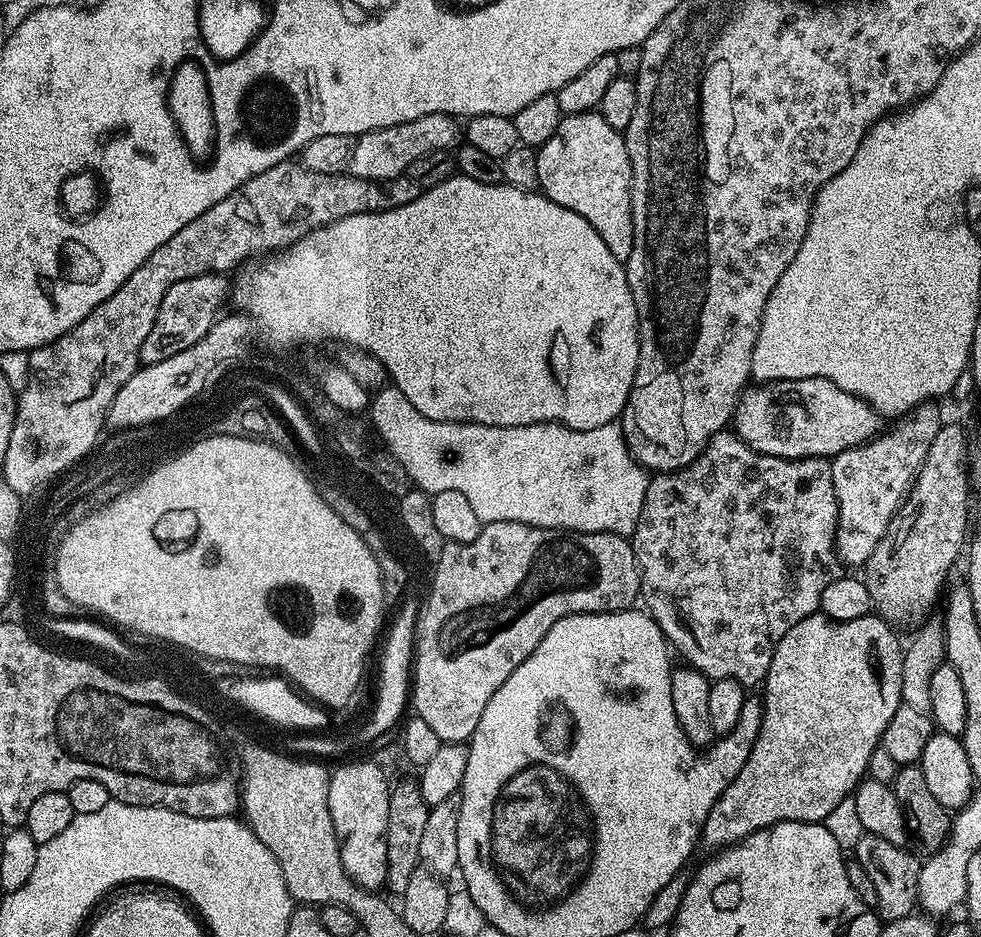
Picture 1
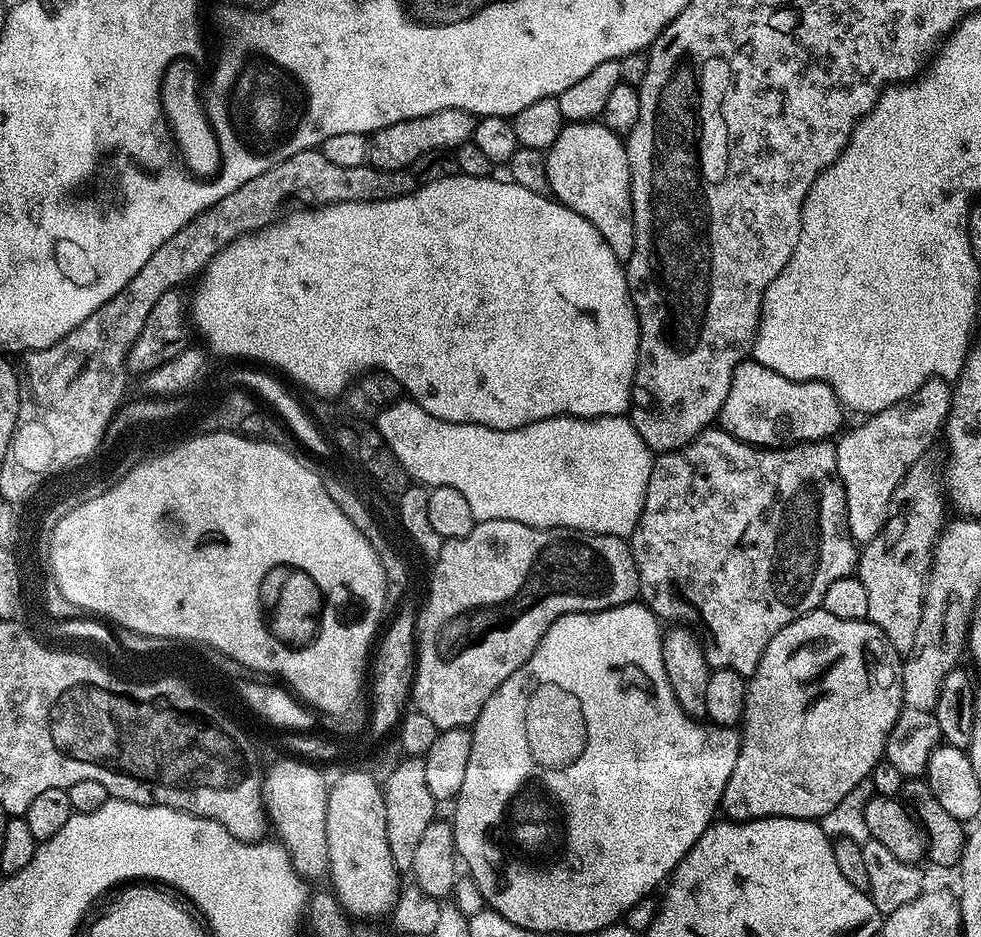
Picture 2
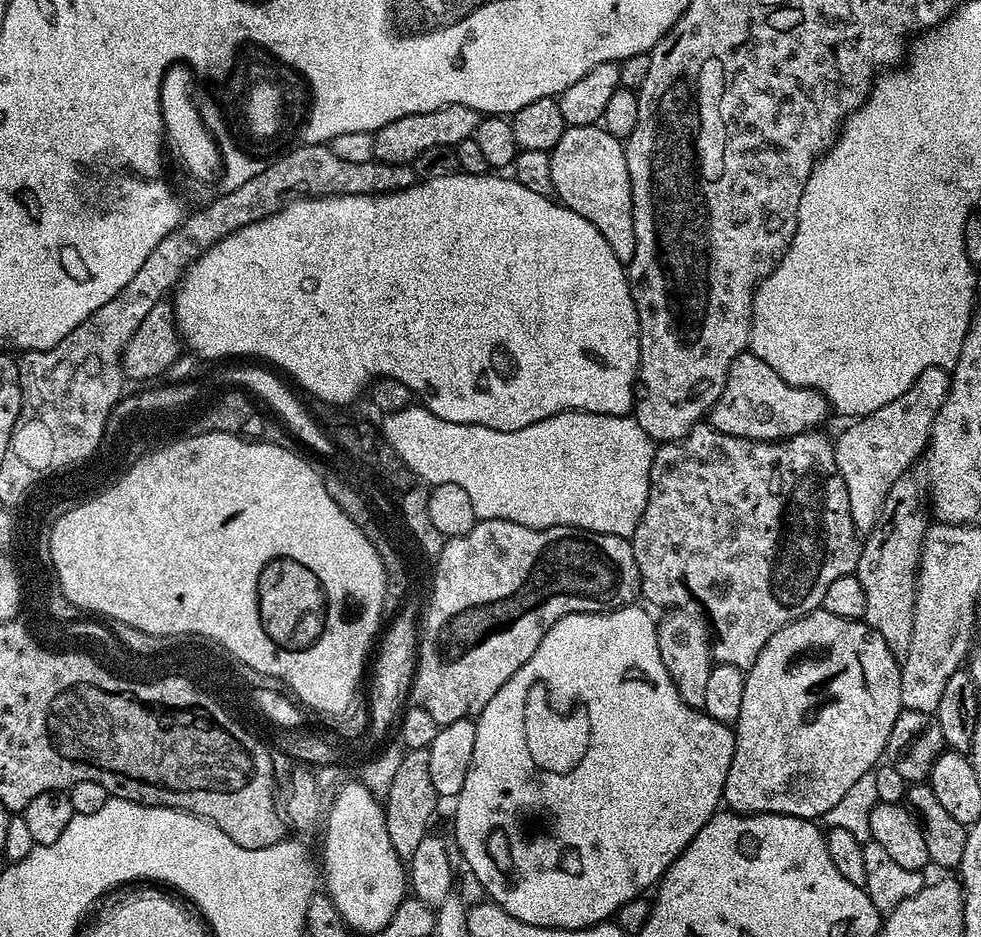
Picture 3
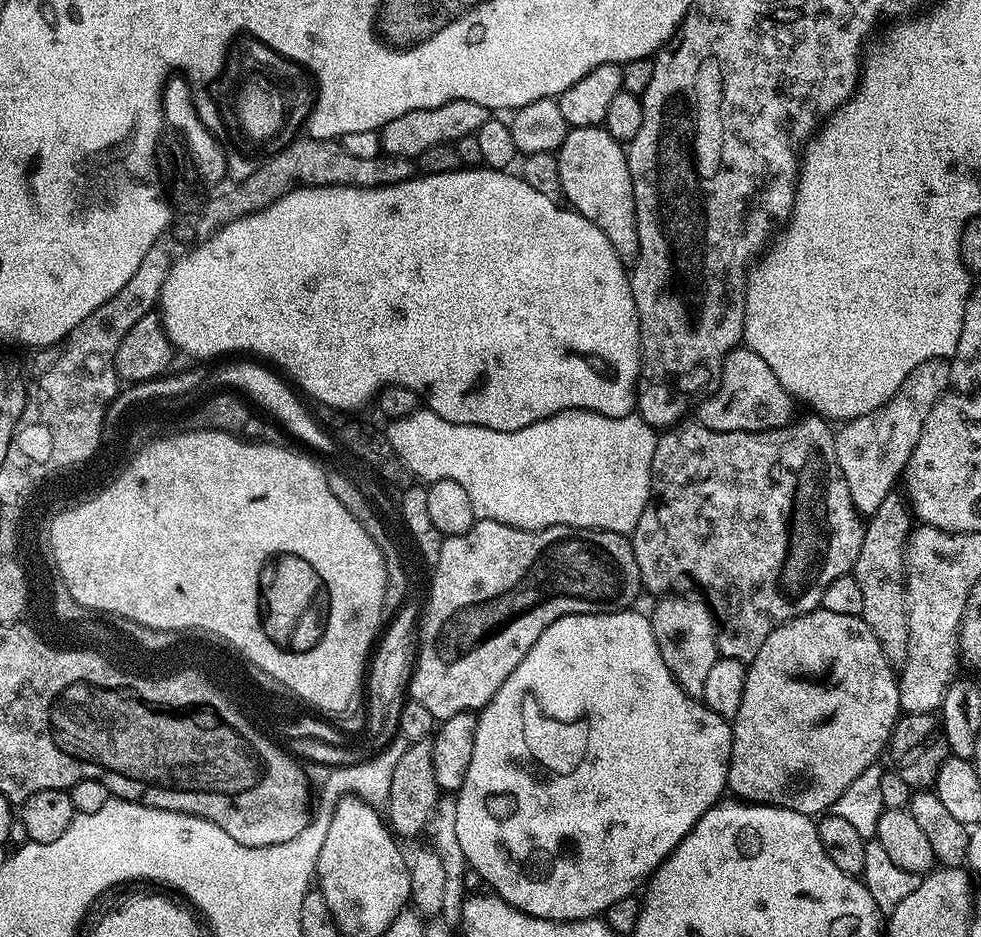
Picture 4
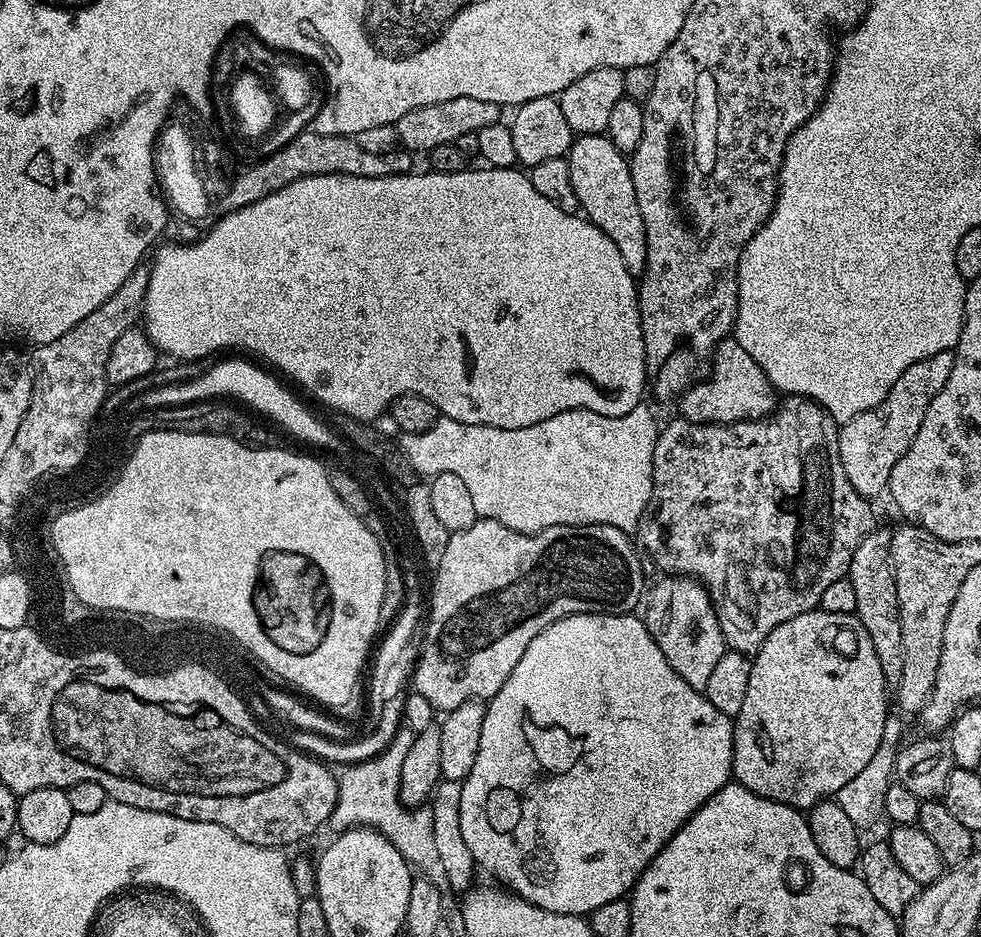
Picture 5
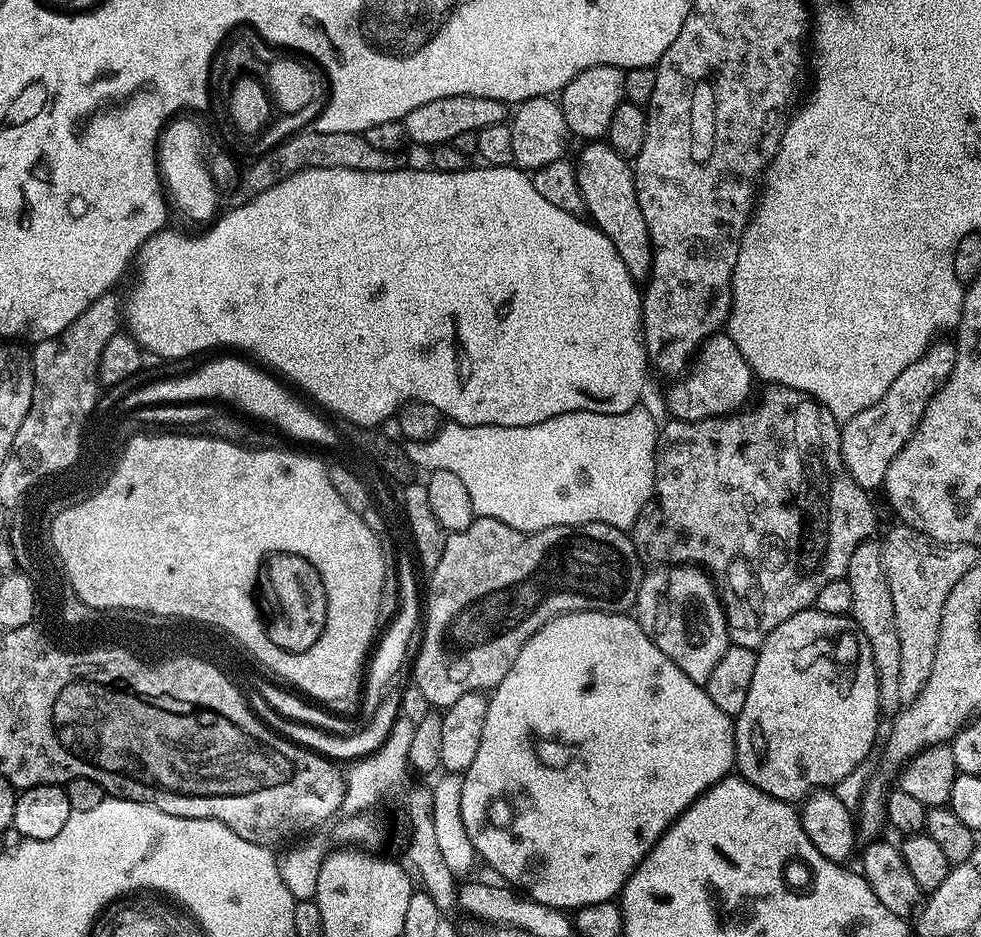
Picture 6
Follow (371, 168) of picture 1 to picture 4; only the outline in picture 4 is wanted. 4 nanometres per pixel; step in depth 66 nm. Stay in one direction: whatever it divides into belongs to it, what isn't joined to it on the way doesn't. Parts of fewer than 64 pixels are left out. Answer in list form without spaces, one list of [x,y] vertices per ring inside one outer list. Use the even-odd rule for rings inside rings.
[[[451,100],[442,106],[410,110],[379,129],[380,147],[390,156],[415,158],[422,154],[422,150],[430,150],[430,146],[455,144],[462,138],[474,136],[489,119],[489,108],[469,100]]]

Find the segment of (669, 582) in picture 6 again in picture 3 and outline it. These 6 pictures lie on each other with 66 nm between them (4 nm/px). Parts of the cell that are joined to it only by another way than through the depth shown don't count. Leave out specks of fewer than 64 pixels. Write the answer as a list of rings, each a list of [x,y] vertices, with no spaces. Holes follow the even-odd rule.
[[[673,607],[665,611],[668,613],[664,617],[659,617],[656,626],[658,654],[662,654],[662,666],[666,666],[666,674],[670,674],[682,702],[686,702],[688,708],[700,710],[704,706],[706,682],[710,679],[714,663],[710,628],[699,611],[691,612],[688,608],[680,607]]]

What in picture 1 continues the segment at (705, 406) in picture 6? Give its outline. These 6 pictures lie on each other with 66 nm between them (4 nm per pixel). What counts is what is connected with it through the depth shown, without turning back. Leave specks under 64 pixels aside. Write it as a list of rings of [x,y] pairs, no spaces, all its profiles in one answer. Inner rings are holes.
[[[802,378],[801,380],[773,380],[767,386],[749,386],[736,404],[734,432],[744,443],[763,456],[777,456],[787,460],[801,460],[822,456],[831,458],[842,454],[867,440],[875,440],[882,431],[882,417],[862,398],[834,386],[826,378]]]

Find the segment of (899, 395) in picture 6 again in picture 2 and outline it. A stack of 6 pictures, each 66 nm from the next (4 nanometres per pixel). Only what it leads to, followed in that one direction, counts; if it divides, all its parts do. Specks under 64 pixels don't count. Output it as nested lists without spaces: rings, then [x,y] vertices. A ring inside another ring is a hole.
[[[927,380],[914,390],[914,394],[910,394],[910,398],[881,412],[871,413],[861,419],[864,421],[857,428],[849,427],[835,441],[838,474],[844,483],[848,507],[848,533],[857,545],[868,544],[880,533],[888,521],[894,490],[910,466],[914,466],[914,462],[933,447],[936,435],[945,431],[948,412],[952,409],[953,391],[949,381]]]

